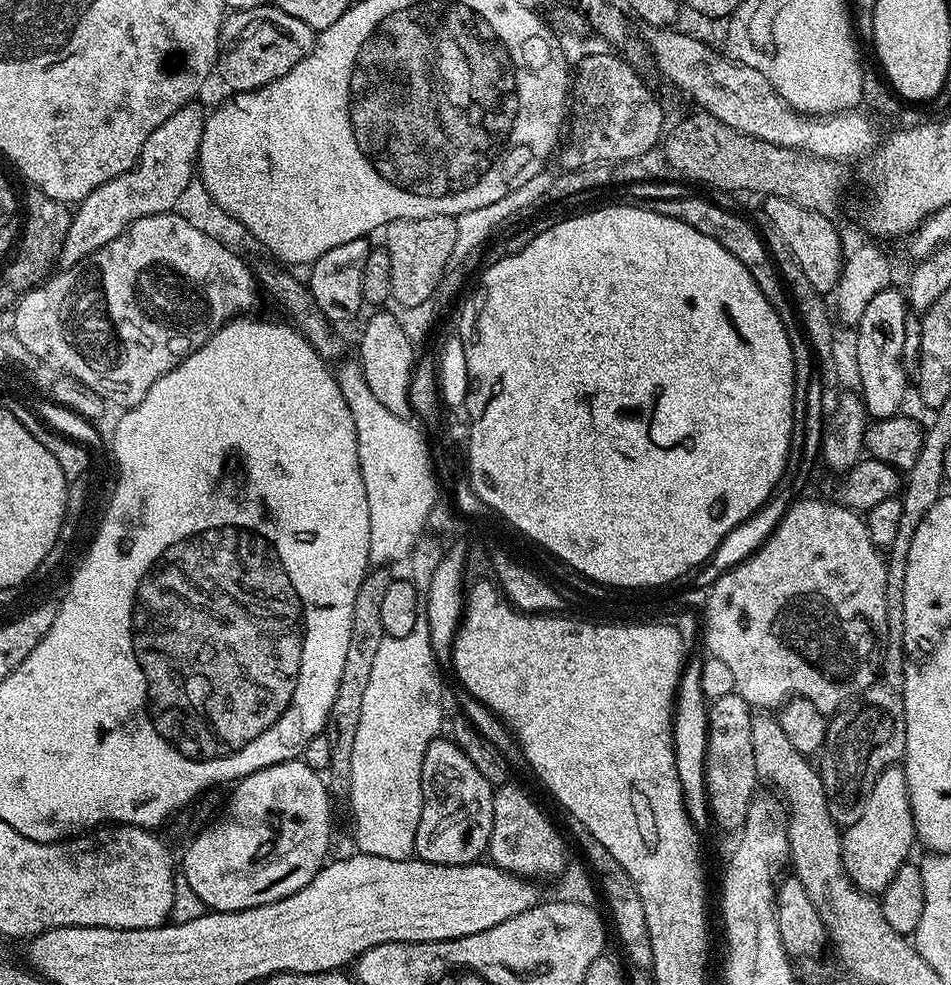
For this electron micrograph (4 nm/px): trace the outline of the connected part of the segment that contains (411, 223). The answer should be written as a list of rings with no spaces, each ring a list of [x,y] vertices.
[[[427,216],[395,220],[386,225],[387,232],[392,300],[400,303],[401,309],[406,309],[433,299],[442,274],[446,271],[446,262],[450,262],[450,254],[454,254],[454,238],[458,238],[456,217]]]

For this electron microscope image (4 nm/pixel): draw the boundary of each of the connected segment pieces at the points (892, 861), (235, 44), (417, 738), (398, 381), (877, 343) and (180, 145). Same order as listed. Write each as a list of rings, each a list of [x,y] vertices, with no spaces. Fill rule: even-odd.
[[[893,766],[882,773],[878,782],[874,782],[874,790],[866,802],[866,810],[862,810],[862,818],[854,822],[854,826],[843,829],[844,869],[857,888],[869,894],[883,893],[890,878],[894,878],[894,874],[898,874],[900,867],[909,859],[908,851],[916,843],[906,774],[903,767]]]
[[[267,3],[248,10],[229,11],[220,25],[218,76],[220,72],[225,86],[232,88],[228,90],[233,93],[255,92],[296,65],[297,57],[309,43],[308,36],[310,40],[306,22],[290,18],[290,14]]]
[[[421,614],[414,630],[403,638],[385,636],[382,646],[378,646],[378,654],[374,657],[374,667],[370,673],[370,682],[366,685],[366,694],[362,698],[362,715],[358,718],[358,734],[354,737],[354,754],[350,758],[350,790],[346,797],[347,803],[352,803],[352,820],[356,823],[356,844],[361,853],[366,856],[390,858],[391,860],[409,859],[416,851],[416,831],[422,810],[422,762],[426,758],[426,750],[431,740],[441,735],[440,723],[444,720],[444,684],[440,681],[441,665],[437,663],[434,651],[430,646],[430,630],[427,618]]]
[[[376,310],[368,320],[364,328],[364,334],[360,338],[360,369],[364,371],[366,386],[370,386],[370,394],[390,410],[390,414],[399,416],[413,415],[414,408],[408,401],[408,391],[412,388],[412,367],[416,364],[416,352],[414,341],[402,330],[399,315],[384,312],[388,310]]]
[[[889,286],[876,294],[870,304],[866,306],[865,313],[862,314],[860,323],[855,325],[856,332],[856,372],[860,375],[860,388],[864,391],[862,403],[867,415],[872,420],[886,420],[897,415],[904,404],[904,395],[908,392],[909,373],[905,371],[903,364],[903,342],[906,335],[906,322],[904,321],[910,313],[910,308],[906,303],[906,296],[900,292],[896,286]]]
[[[200,102],[174,110],[174,114],[170,114],[170,118],[166,118],[166,122],[162,122],[162,126],[158,126],[150,138],[146,138],[136,165],[129,172],[118,174],[110,182],[98,186],[98,190],[75,205],[70,230],[58,261],[61,269],[74,267],[94,254],[94,250],[114,242],[114,238],[138,222],[138,218],[150,218],[177,207],[176,203],[183,198],[198,168],[205,119],[206,108]]]

